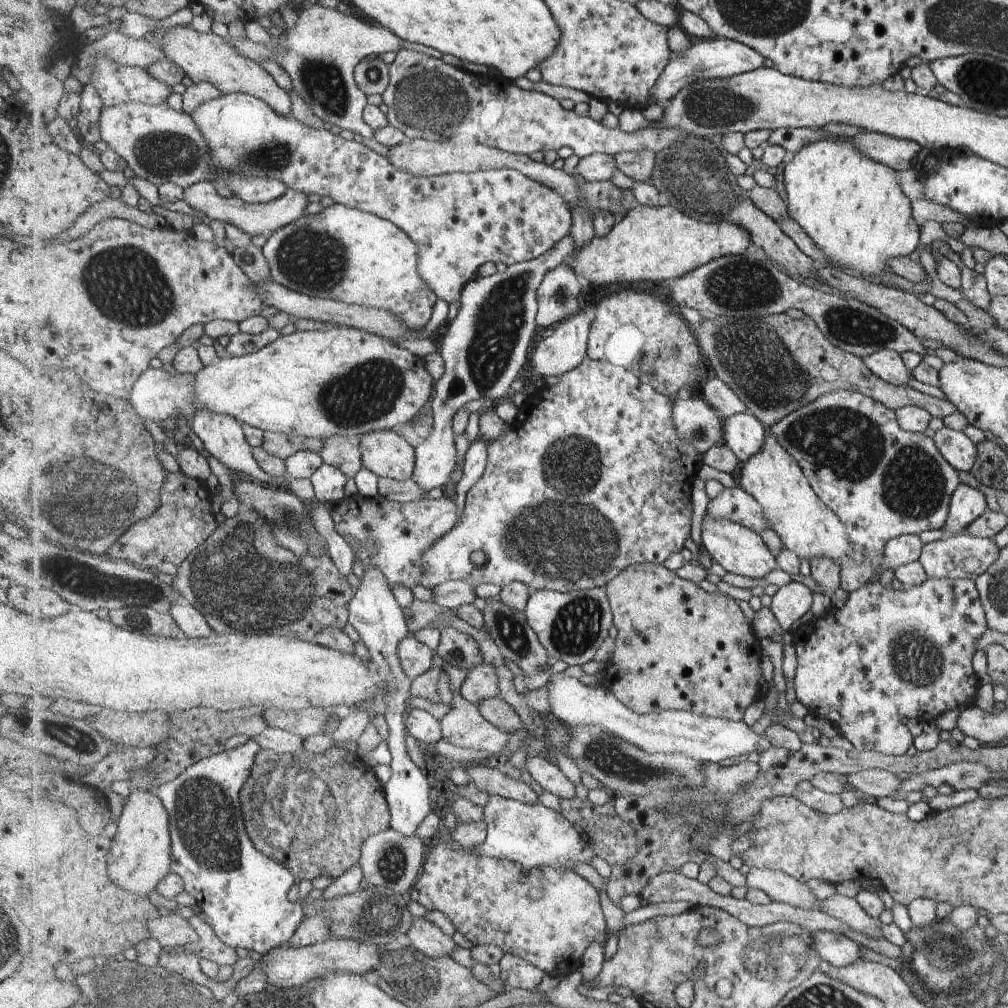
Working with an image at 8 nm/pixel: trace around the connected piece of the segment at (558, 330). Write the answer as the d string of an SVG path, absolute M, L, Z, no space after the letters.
M582 309L575 316L555 326L551 336L538 339L530 362L533 375L541 381L549 376L561 377L565 373L575 370L588 357L588 340L590 339L590 328L593 323L592 312Z

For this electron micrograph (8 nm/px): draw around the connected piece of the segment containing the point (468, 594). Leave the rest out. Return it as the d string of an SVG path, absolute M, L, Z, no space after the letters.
M449 579L432 589L434 601L448 609L457 610L460 606L477 600L477 589L467 581Z

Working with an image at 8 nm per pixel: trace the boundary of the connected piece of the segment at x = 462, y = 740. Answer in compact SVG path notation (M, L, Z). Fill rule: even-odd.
M460 691L455 696L455 708L450 710L441 720L444 740L457 747L484 749L489 753L496 753L509 742L512 733L504 733L491 724L480 711L480 707L468 701Z

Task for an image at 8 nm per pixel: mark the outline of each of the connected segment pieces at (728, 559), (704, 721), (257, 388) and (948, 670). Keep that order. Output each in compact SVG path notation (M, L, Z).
M706 510L701 530L704 552L725 570L739 574L739 576L761 578L777 568L776 556L771 552L763 537L754 529L731 519L712 517Z
M567 674L548 675L548 691L552 710L550 717L567 726L600 726L610 735L638 746L649 754L684 754L692 759L709 762L723 762L725 758L735 758L751 752L761 753L769 748L765 733L755 734L744 721L732 721L721 717L700 715L697 712L669 709L653 713L639 714L623 704L614 692L607 688L583 684L578 678Z
M334 326L327 328L327 330L295 331L290 335L281 335L279 340L268 344L257 352L242 357L219 359L209 366L204 366L197 374L195 404L198 406L196 412L199 412L201 409L209 409L210 411L231 415L243 424L250 424L252 427L257 427L264 431L281 433L286 438L297 436L324 440L329 438L329 436L335 436L335 434L345 437L361 437L371 431L393 428L399 422L411 423L417 415L423 413L424 409L430 406L429 398L433 394L436 383L434 376L431 376L431 373L427 370L425 358L412 354L409 350L401 348L401 346L397 346L397 344L393 343L393 339L355 327Z
M927 578L921 584L906 587L904 590L886 588L878 580L867 581L855 591L849 592L847 602L841 608L831 607L825 617L813 618L810 622L801 624L792 634L797 656L794 674L796 698L809 708L811 713L836 723L857 751L875 751L881 755L903 755L912 744L912 737L905 725L905 720L931 723L944 710L952 708L959 710L959 706L965 706L973 700L977 678L971 670L971 656L975 652L973 644L983 632L985 632L985 610L982 608L974 581L971 579Z

